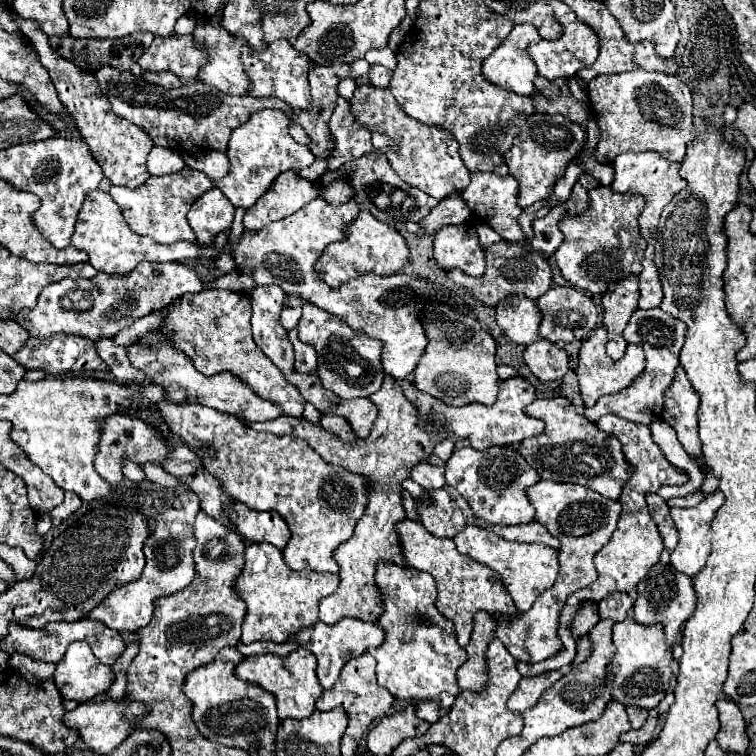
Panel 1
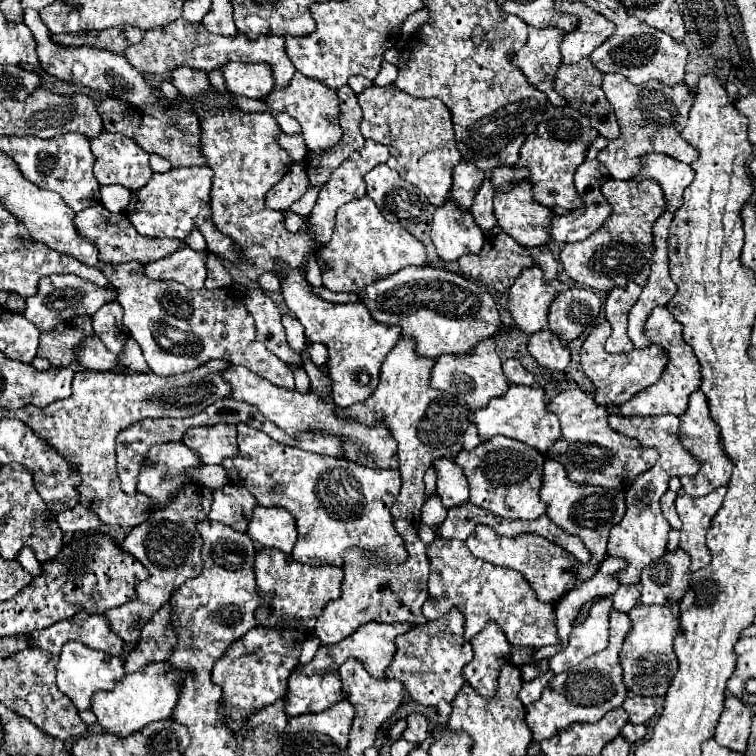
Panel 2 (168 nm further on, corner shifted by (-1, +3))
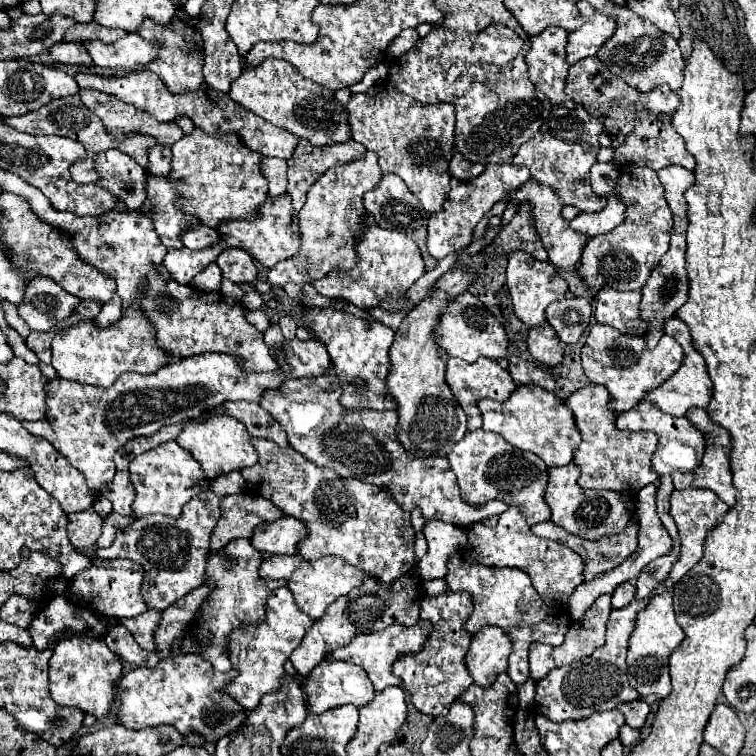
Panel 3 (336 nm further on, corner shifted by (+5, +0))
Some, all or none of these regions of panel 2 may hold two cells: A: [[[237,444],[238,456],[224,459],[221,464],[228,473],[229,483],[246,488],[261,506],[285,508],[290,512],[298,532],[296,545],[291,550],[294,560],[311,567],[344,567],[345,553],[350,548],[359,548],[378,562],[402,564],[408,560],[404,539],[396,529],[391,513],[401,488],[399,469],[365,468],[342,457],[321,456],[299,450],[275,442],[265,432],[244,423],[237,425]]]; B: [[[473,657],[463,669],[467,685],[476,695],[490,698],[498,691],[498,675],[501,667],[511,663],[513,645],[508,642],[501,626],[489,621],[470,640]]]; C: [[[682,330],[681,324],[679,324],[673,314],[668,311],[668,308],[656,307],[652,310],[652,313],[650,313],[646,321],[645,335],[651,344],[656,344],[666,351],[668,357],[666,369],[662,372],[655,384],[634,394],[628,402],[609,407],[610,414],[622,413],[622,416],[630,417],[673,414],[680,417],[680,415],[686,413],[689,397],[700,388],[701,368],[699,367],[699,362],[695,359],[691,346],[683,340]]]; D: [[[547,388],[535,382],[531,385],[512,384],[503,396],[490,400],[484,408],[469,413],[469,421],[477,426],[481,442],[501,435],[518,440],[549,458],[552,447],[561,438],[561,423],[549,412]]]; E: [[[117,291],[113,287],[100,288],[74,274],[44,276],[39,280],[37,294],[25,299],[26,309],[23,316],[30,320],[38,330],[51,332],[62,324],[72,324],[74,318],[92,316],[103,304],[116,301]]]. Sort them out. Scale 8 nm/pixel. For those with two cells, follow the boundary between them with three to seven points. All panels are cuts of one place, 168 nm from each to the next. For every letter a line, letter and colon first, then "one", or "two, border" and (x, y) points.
A: one
B: one
C: one
D: one
E: one

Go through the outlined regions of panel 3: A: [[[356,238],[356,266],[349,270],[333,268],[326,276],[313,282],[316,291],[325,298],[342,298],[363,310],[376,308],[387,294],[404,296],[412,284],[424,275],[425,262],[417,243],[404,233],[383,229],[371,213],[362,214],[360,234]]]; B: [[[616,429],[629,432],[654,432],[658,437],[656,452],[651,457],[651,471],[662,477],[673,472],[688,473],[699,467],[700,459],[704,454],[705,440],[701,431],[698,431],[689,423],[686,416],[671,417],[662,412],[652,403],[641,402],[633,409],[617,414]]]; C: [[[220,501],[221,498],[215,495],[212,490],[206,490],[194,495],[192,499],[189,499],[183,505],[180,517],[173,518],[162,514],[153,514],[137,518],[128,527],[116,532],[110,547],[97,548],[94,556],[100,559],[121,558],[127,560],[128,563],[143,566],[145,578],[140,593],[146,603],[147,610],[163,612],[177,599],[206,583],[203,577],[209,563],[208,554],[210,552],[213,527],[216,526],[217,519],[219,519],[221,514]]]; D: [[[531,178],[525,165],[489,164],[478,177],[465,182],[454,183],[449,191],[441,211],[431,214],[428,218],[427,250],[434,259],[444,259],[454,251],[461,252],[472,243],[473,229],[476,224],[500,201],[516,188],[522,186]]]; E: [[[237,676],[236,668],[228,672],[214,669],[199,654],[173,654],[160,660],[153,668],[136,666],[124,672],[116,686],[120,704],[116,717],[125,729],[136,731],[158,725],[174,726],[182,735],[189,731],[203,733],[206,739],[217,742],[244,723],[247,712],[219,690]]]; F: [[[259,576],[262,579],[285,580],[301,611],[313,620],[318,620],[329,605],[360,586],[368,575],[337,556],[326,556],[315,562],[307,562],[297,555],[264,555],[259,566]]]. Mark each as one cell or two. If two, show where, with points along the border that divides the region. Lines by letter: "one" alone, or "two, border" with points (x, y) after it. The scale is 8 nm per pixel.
A: one
B: one
C: one
D: one
E: one
F: one

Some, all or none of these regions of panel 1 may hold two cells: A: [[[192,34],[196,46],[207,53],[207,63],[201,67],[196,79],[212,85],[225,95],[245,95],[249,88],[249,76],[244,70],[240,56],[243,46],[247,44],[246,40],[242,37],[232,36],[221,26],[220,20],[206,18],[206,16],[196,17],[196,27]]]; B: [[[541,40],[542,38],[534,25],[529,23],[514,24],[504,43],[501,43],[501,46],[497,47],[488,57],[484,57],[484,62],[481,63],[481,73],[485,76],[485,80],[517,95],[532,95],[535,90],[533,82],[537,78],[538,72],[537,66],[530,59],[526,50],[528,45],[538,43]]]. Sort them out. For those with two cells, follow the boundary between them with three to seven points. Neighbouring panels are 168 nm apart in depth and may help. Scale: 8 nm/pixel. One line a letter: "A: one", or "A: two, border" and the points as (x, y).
A: one
B: one

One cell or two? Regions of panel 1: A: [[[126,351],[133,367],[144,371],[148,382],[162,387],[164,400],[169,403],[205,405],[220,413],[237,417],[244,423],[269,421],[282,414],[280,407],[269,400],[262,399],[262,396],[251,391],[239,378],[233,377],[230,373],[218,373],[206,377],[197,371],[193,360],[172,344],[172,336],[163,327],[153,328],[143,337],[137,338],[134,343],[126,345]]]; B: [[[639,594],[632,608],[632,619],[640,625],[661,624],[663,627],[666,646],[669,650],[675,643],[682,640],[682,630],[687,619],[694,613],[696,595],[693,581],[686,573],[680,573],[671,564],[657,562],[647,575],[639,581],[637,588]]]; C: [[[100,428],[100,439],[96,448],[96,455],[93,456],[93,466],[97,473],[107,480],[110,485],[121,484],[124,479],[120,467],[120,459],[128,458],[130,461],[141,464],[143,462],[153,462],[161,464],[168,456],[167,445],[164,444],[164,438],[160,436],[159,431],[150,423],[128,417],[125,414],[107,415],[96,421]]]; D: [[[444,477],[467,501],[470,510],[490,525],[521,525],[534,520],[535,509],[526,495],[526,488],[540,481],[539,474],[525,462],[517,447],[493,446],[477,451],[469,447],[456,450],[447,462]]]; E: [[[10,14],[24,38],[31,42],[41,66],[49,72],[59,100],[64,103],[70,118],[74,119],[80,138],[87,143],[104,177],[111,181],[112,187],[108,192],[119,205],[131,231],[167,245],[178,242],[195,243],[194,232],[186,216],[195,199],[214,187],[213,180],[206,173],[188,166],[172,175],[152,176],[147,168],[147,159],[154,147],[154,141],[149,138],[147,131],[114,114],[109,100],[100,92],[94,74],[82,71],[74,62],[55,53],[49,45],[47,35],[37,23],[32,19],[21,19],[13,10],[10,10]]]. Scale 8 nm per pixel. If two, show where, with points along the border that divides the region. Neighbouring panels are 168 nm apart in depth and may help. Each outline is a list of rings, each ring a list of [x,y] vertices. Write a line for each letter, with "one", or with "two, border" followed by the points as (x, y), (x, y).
A: one
B: one
C: one
D: one
E: two, border (151, 175), (139, 186), (112, 185)

